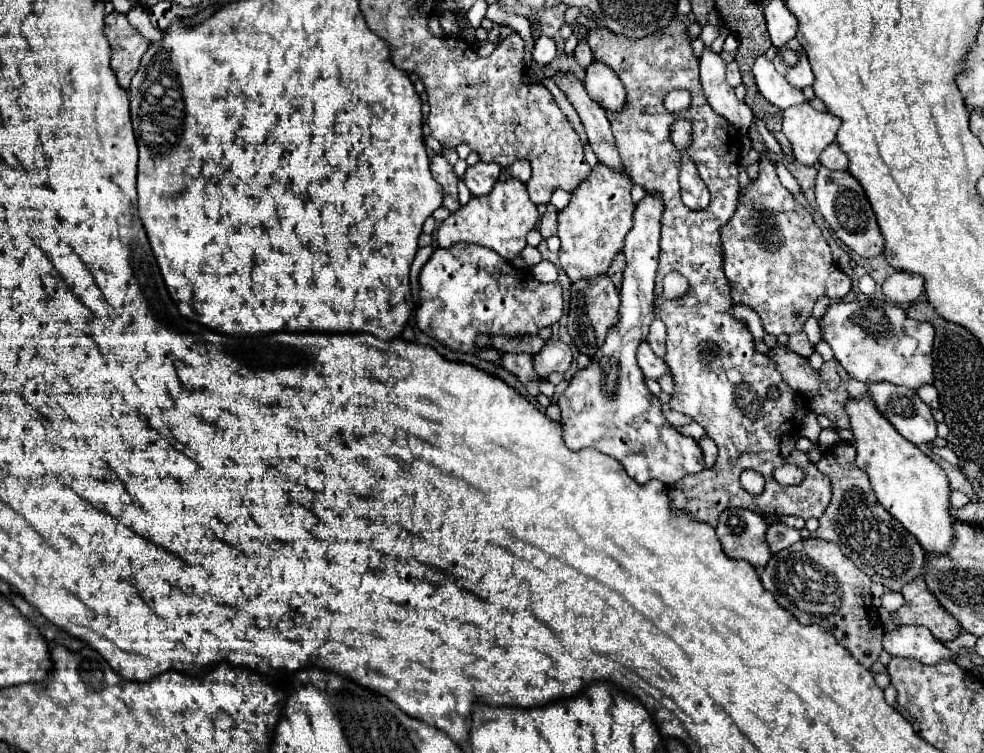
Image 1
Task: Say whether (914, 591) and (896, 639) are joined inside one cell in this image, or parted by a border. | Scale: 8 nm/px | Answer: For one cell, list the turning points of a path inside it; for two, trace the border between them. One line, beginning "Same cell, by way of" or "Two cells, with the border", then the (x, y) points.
Two cells, with the border (887, 630), (891, 631), (896, 629), (896, 627), (906, 625), (925, 626), (938, 641), (943, 643)

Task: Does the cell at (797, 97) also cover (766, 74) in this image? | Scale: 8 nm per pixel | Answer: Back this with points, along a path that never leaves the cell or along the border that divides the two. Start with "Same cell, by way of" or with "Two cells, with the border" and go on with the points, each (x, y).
Same cell, by way of (787, 93), (773, 88)

